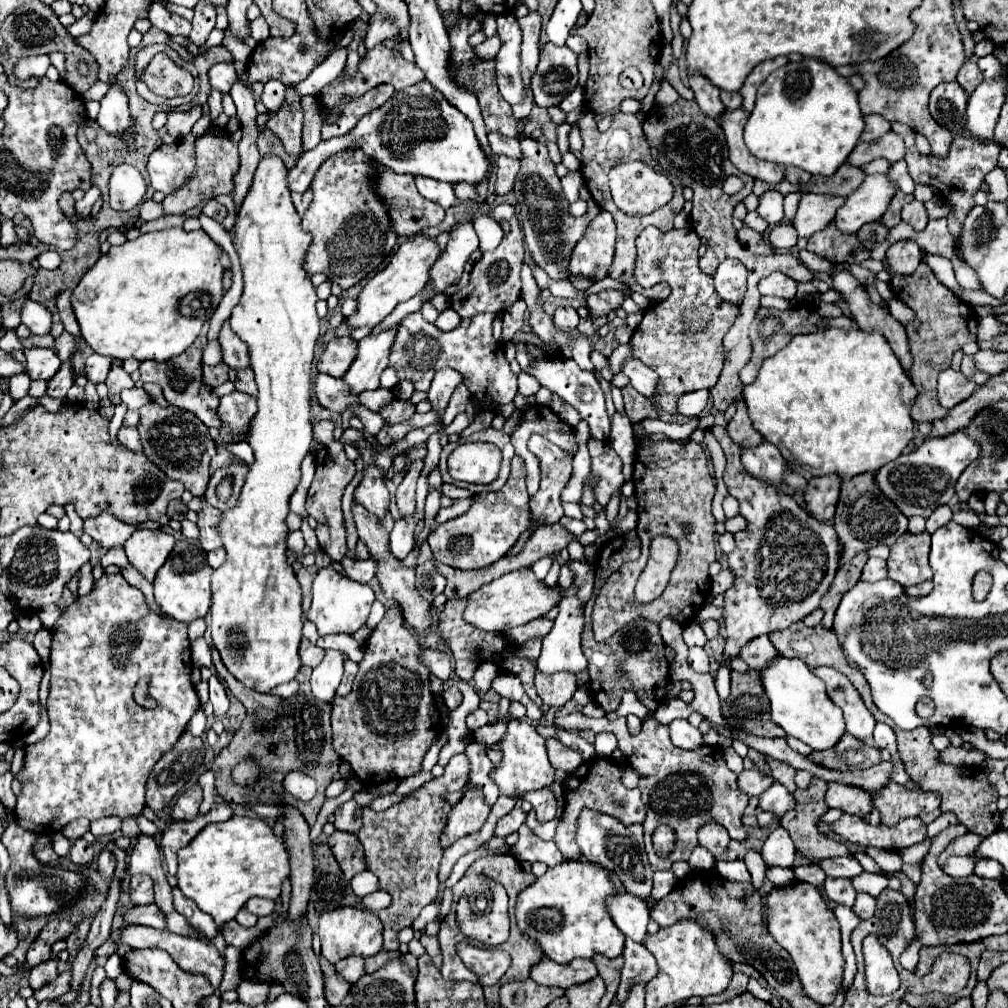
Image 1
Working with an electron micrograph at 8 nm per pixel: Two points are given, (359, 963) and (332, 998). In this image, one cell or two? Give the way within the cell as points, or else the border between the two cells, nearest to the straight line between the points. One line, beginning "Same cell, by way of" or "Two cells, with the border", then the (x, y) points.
Two cells, with the border (335, 965), (335, 968), (338, 970), (338, 973), (341, 976), (343, 976), (343, 978), (348, 983), (351, 984)

